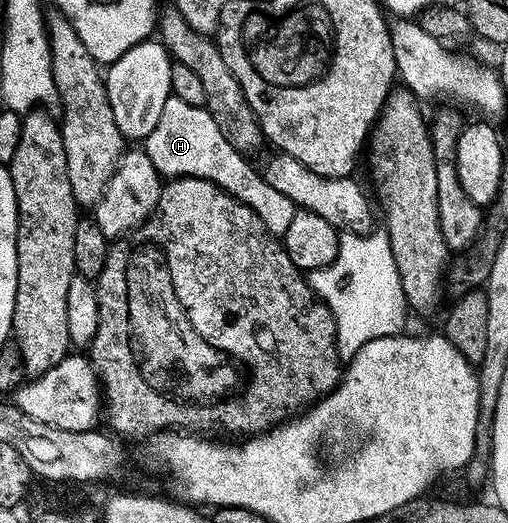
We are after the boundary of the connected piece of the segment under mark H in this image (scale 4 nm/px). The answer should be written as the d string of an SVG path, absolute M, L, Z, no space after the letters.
M171 95L157 120L157 128L153 128L153 132L144 139L143 149L162 177L207 179L239 202L245 203L254 210L256 219L268 235L282 236L293 221L297 208L289 196L281 196L281 192L265 181L256 167L252 168L245 160L246 155L236 149L220 131L206 107L185 104L185 100Z

